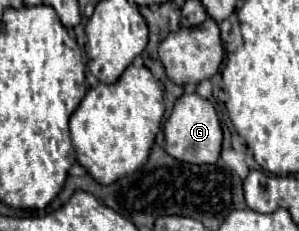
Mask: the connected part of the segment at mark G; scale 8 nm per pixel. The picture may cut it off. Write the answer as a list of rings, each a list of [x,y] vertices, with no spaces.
[[[198,93],[182,95],[176,101],[174,111],[164,125],[164,139],[166,139],[164,149],[174,159],[182,159],[184,163],[198,163],[198,165],[216,163],[220,157],[222,127],[220,127],[220,119],[216,115],[214,105],[208,99],[200,97]]]

